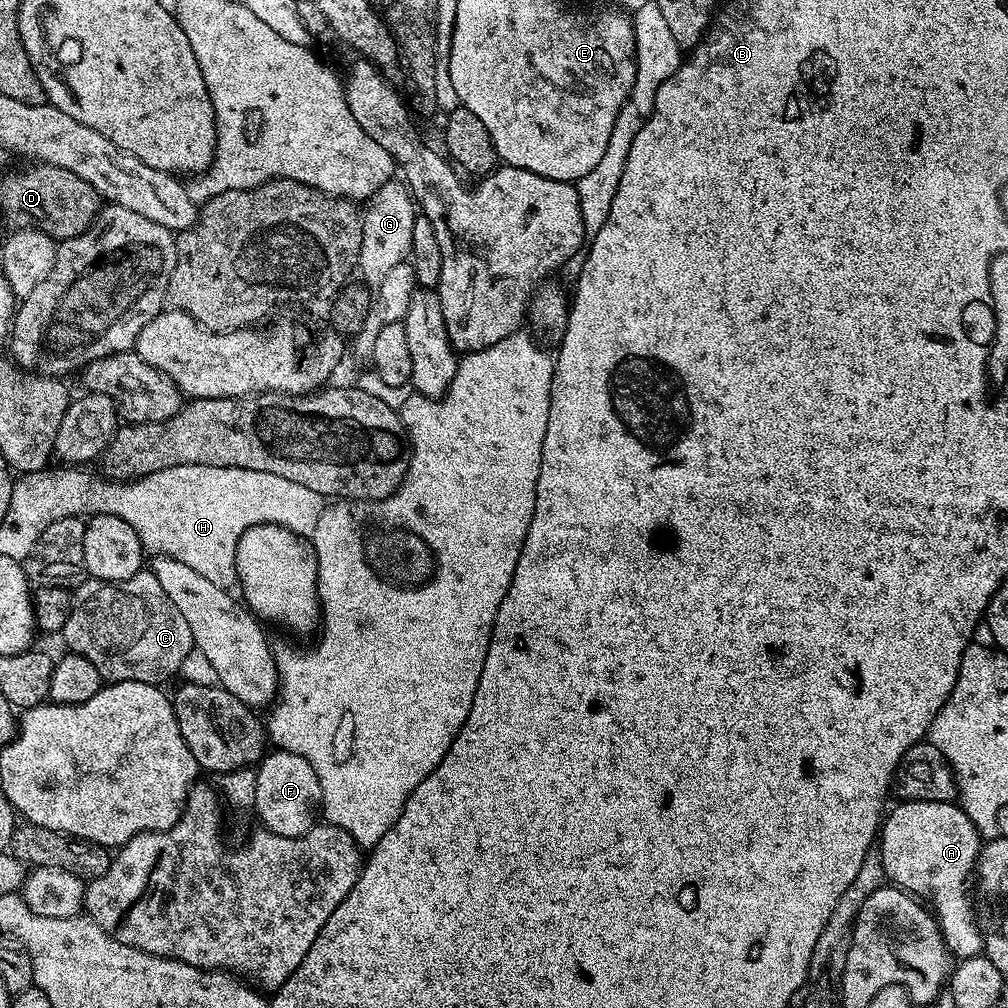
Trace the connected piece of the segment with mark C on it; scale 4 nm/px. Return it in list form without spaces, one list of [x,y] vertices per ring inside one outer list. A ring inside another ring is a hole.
[[[142,570],[129,580],[93,580],[85,579],[72,597],[70,618],[62,633],[64,648],[82,658],[94,662],[101,681],[104,682],[146,682],[163,685],[176,671],[183,669],[194,652],[190,622],[182,618],[178,606],[166,598],[166,590],[150,570]]]

